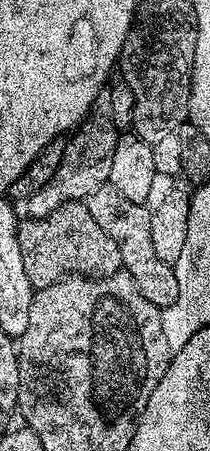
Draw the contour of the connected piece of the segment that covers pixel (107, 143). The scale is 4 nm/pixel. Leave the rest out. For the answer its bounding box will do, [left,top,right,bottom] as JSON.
[28,114,119,218]

